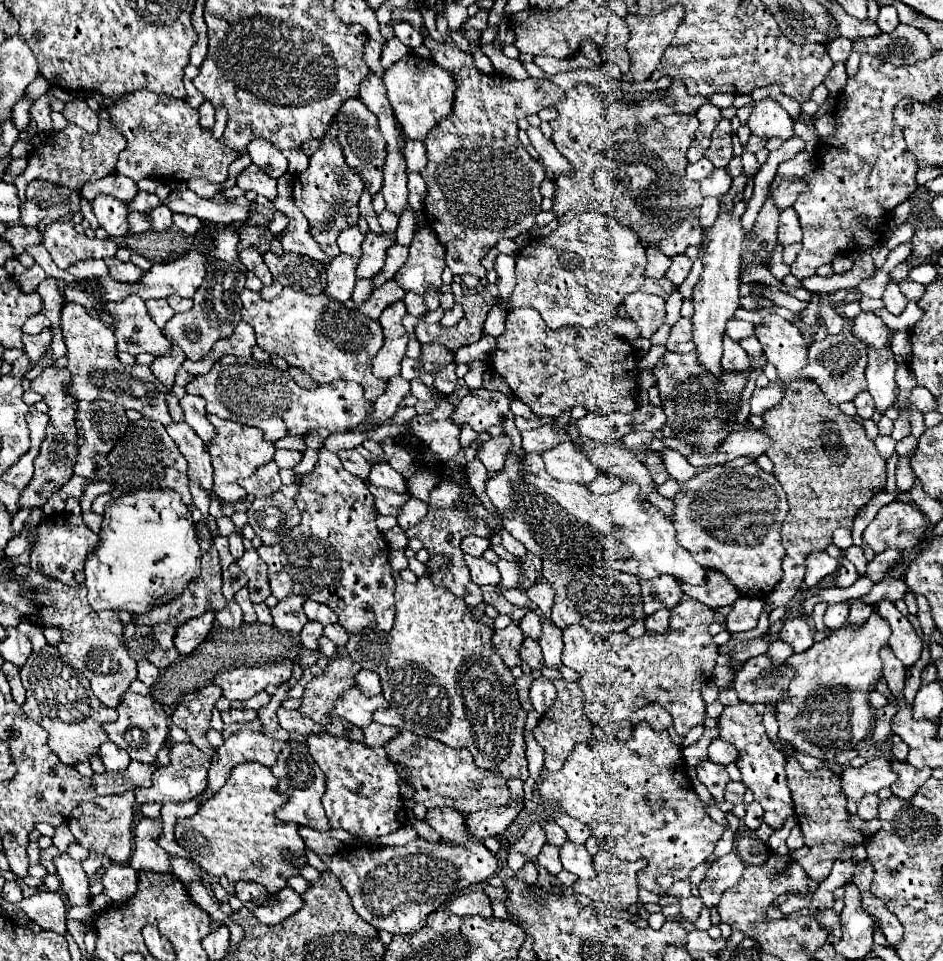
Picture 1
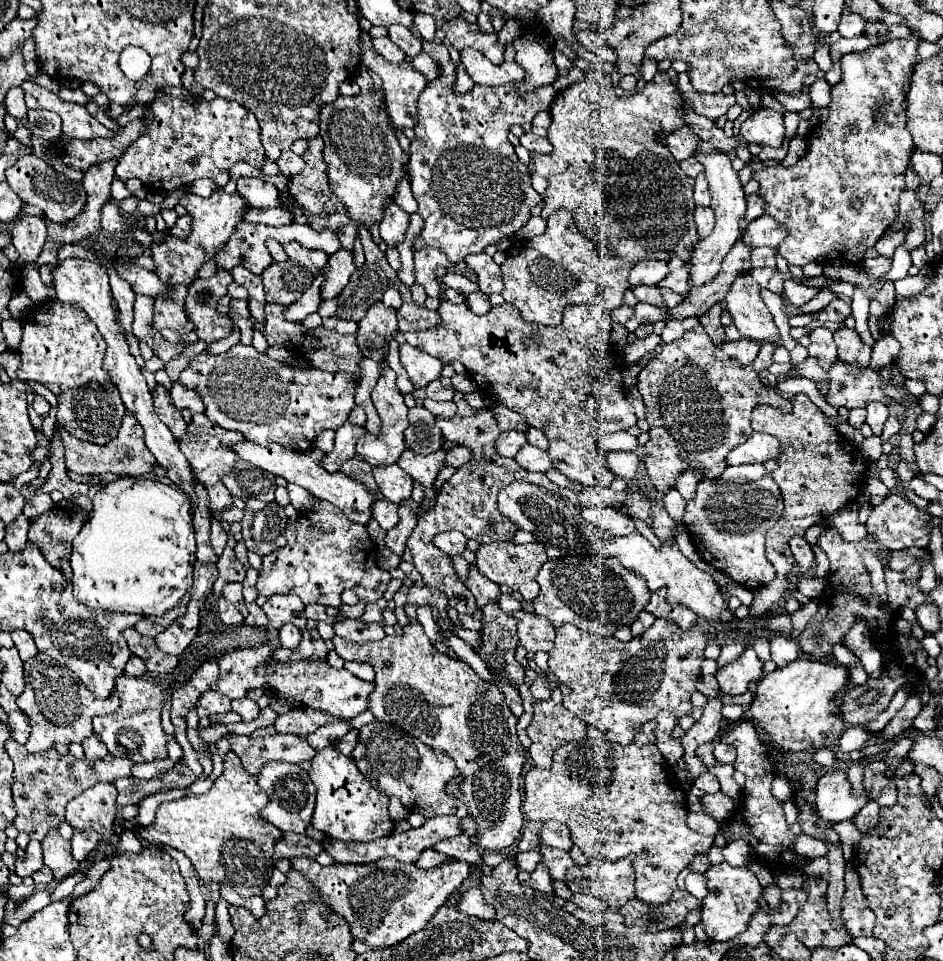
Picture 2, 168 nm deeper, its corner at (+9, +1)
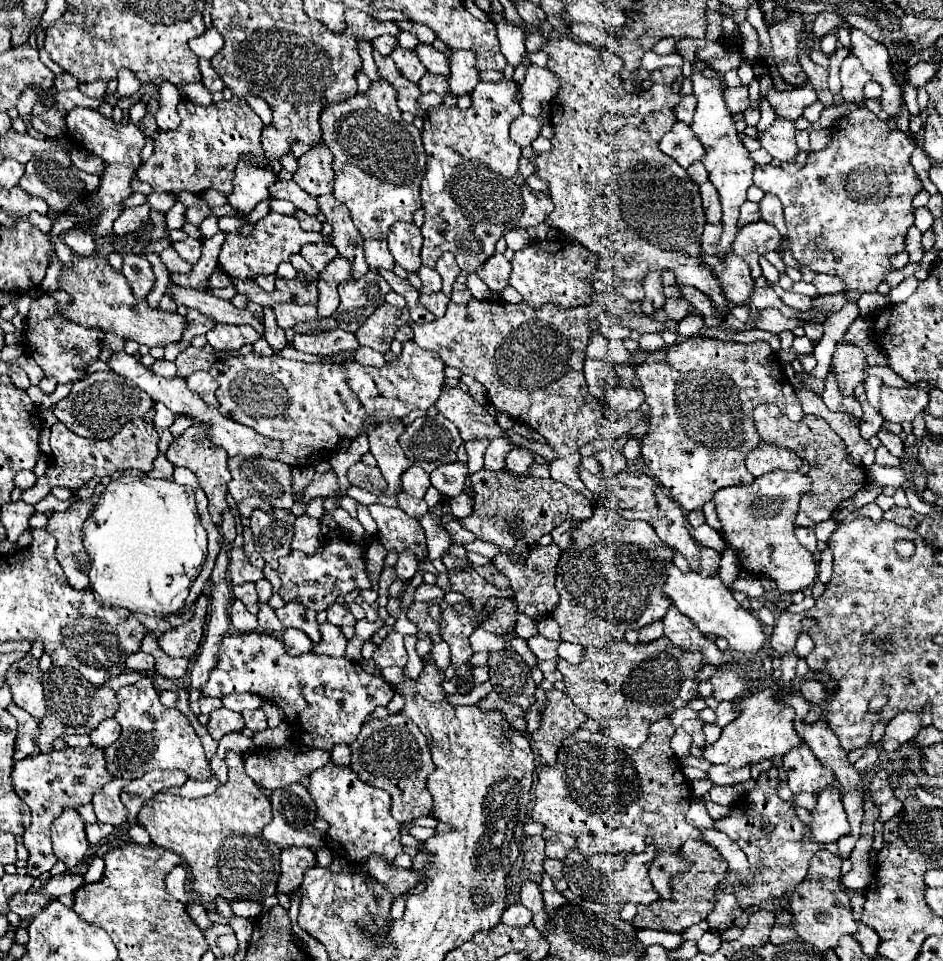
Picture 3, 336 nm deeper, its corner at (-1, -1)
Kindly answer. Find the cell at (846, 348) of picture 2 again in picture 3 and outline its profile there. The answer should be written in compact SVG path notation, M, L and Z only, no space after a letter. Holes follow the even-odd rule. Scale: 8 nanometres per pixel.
M840 342L836 346L832 366L834 366L834 372L838 376L840 390L844 394L852 394L854 388L860 382L864 382L868 362L866 362L866 354L860 346L856 346L852 342Z

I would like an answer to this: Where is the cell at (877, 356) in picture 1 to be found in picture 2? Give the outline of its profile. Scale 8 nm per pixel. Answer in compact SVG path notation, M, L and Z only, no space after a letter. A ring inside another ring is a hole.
M874 402L874 404L868 406L866 410L868 410L866 424L872 428L872 434L874 434L874 436L880 436L880 434L882 434L882 428L884 428L884 422L886 422L886 418L888 418L888 408L886 408L886 406L880 406L878 402Z

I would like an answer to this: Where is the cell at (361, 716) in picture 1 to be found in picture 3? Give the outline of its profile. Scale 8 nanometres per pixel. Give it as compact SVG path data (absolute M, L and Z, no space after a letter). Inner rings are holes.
M258 632L224 636L220 644L220 654L218 654L218 668L210 674L208 684L204 686L202 694L226 698L228 694L232 694L232 690L258 694L274 702L286 714L286 722L294 732L292 736L294 744L298 744L300 748L306 746L306 748L324 748L324 750L332 750L336 744L352 744L358 732L362 730L362 724L366 722L368 714L376 706L386 706L394 696L392 688L386 684L384 678L366 674L358 662L348 660L346 656L332 658L332 656L318 656L312 652L302 654L302 656L290 656L282 640L270 634L258 634Z

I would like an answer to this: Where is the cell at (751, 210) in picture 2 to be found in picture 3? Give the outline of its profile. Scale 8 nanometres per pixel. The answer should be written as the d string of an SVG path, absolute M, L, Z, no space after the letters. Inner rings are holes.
M744 202L742 208L740 208L740 218L738 218L738 226L746 226L746 224L752 224L752 222L758 222L762 218L762 212L760 212L760 204L758 202Z

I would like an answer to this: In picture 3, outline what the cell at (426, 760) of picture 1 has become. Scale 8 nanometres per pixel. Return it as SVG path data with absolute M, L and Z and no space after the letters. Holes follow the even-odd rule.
M402 714L386 716L380 720L366 722L352 742L352 764L360 780L370 786L382 788L392 796L392 816L398 822L410 822L420 816L432 816L432 796L426 792L426 780L434 772L434 762L430 758L428 740L416 728L416 724Z

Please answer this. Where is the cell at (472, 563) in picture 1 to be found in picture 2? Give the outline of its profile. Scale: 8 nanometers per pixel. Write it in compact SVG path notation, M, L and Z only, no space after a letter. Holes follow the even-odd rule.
M470 566L470 576L468 576L466 586L474 594L478 608L482 608L482 606L486 606L490 602L498 602L500 600L500 588L498 588L498 584L494 584L488 578L484 578L474 566Z

